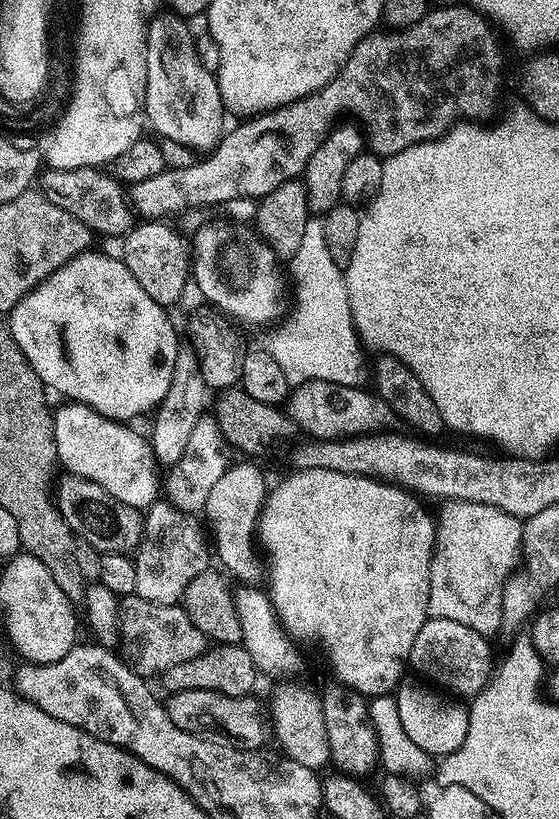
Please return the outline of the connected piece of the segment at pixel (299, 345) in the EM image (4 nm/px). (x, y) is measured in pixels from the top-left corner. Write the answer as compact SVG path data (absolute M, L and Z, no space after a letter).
M310 218L306 222L306 230L304 231L302 242L298 246L298 250L291 256L290 264L292 264L292 276L296 279L296 288L300 291L300 297L296 300L296 309L292 312L292 321L273 338L269 344L266 344L267 351L272 353L274 362L278 362L278 367L282 369L282 374L286 374L286 382L289 386L299 386L302 384L312 384L315 380L318 382L328 382L337 384L342 387L359 388L366 380L366 360L364 364L364 355L366 349L360 342L360 336L356 332L354 326L354 314L350 314L350 294L346 290L346 282L344 281L344 269L334 266L334 258L330 258L330 249L326 247L326 230L324 229L324 221L320 218Z

